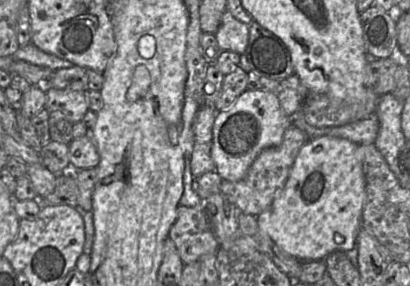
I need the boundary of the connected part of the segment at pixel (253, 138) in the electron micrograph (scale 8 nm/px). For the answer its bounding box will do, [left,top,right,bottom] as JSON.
[211,90,292,182]

